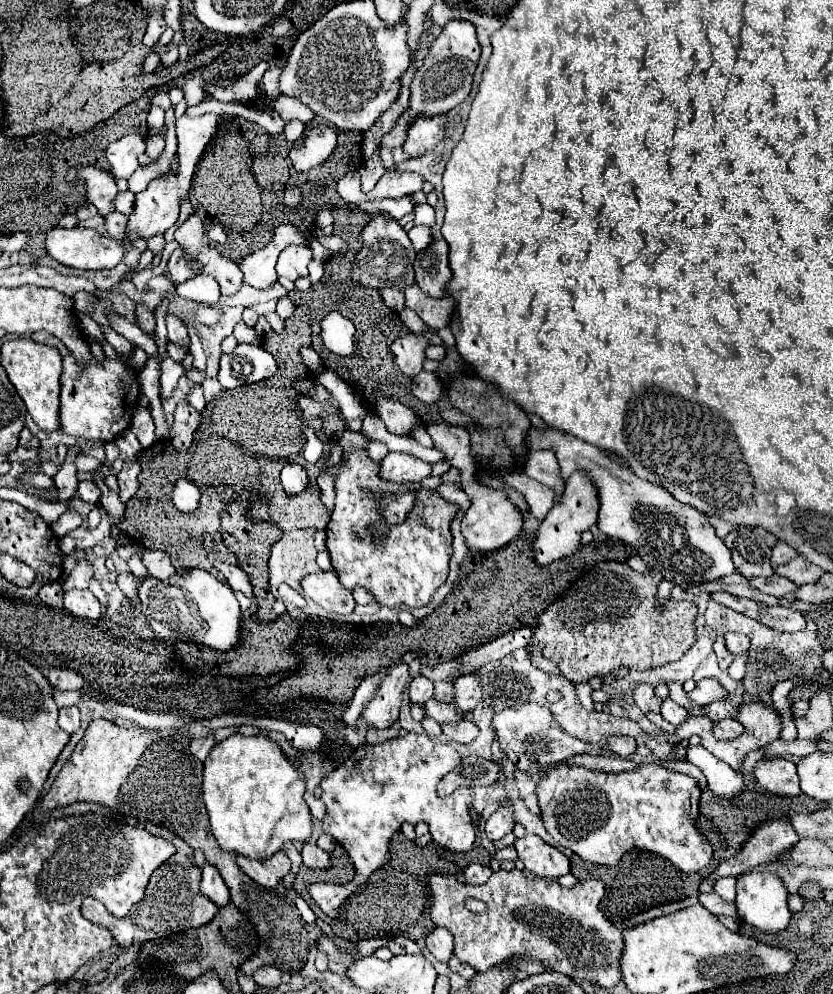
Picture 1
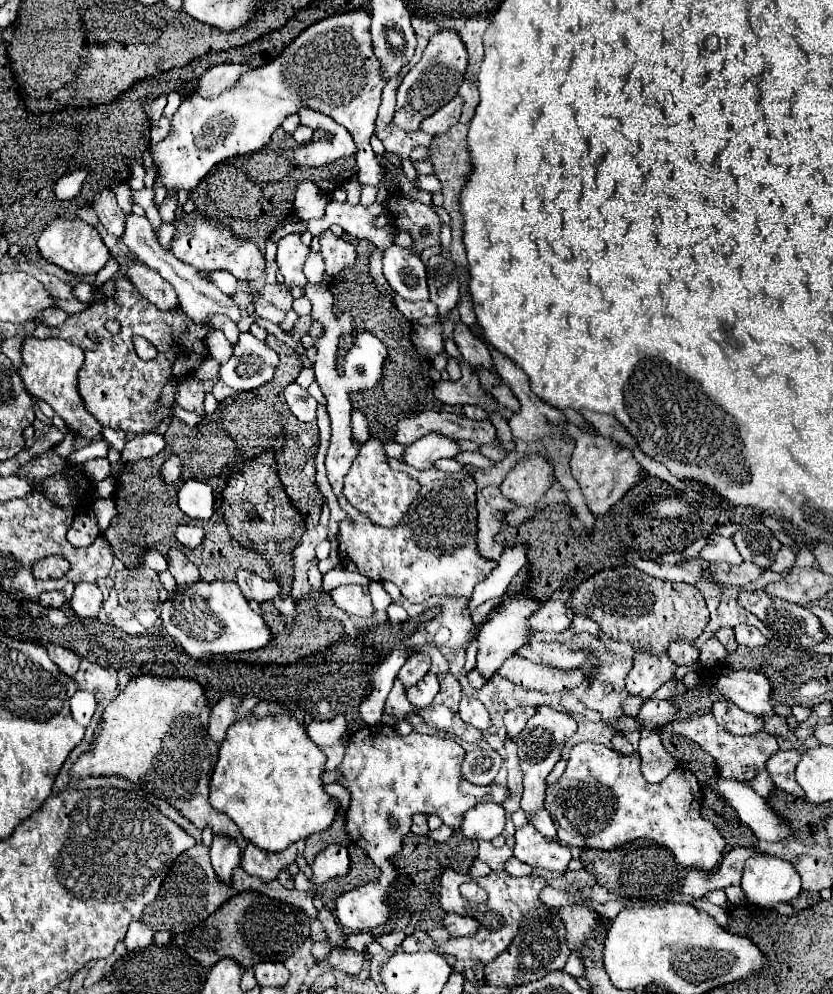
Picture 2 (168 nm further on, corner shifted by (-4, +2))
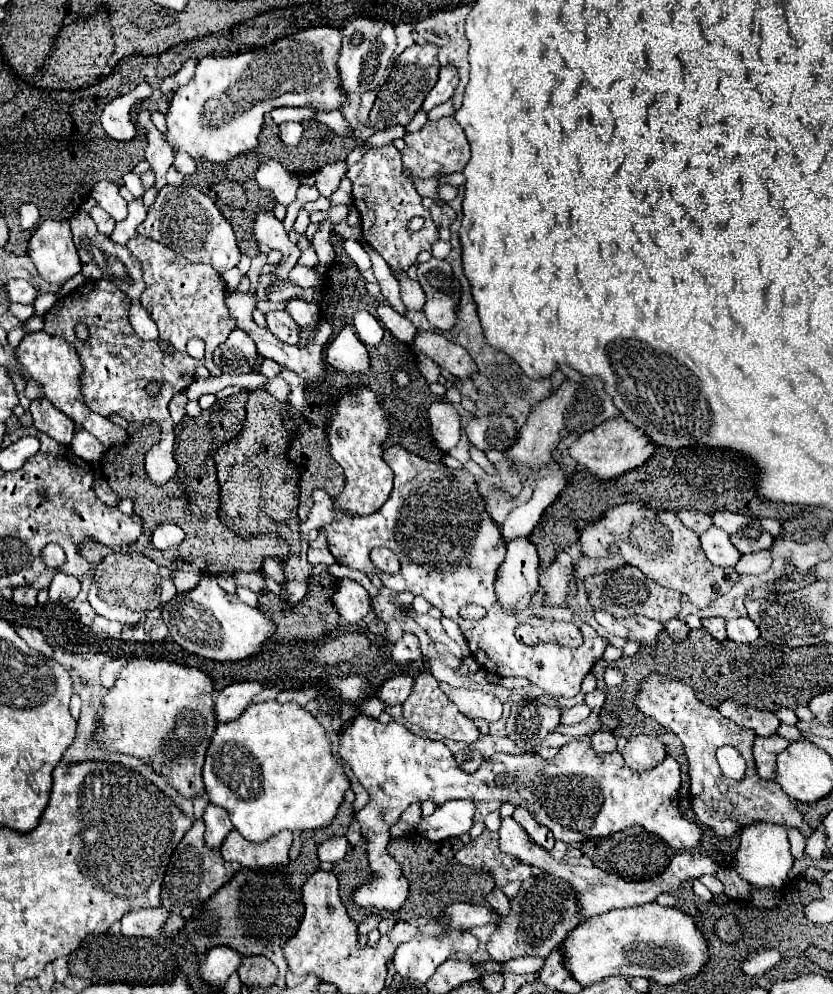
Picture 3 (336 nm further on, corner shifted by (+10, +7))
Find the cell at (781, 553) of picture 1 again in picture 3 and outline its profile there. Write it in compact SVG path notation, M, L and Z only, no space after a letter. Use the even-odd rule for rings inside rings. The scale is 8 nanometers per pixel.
M753 552L741 556L737 564L737 572L741 574L761 574L771 568L771 552Z

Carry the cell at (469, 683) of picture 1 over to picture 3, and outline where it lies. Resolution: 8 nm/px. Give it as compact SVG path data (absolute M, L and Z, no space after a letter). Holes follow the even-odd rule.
M515 538L507 542L507 556L497 572L497 598L501 600L503 608L509 608L509 612L525 608L529 604L529 596L537 590L539 586L539 556L537 548L529 538Z

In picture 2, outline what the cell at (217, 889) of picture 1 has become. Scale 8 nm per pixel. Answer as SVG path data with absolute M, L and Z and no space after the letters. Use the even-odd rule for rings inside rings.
M215 837L211 843L211 863L221 883L231 885L233 869L239 865L239 847L229 837Z

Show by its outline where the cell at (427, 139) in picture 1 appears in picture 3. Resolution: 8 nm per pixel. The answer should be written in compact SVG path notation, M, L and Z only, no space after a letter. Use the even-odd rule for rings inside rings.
M447 64L447 66L441 66L439 70L439 80L437 84L431 88L431 92L427 94L425 102L423 102L423 110L429 112L433 106L449 100L453 96L453 90L457 88L457 82L459 82L459 74L457 70L453 68L453 64Z

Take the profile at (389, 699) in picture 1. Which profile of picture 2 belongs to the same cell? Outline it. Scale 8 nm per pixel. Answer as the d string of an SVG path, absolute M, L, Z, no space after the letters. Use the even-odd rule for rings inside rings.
M413 653L413 655L407 659L407 663L401 667L397 679L403 683L405 689L409 689L411 685L415 685L417 681L423 679L423 675L429 671L429 665L431 665L431 661L429 661L427 655L423 655L423 653Z

